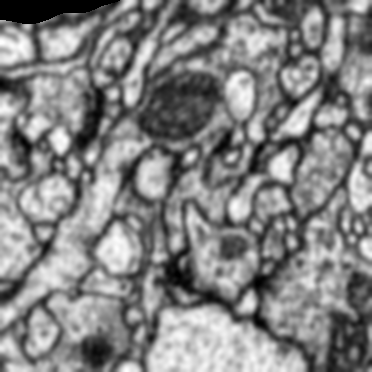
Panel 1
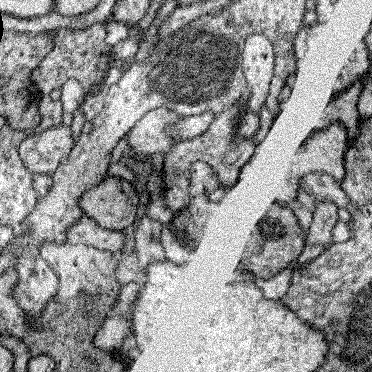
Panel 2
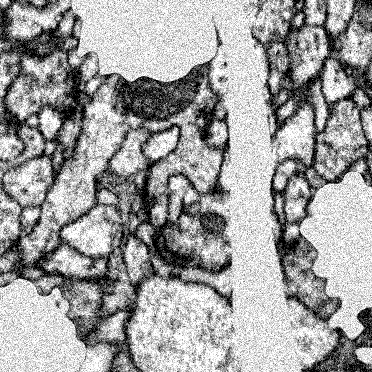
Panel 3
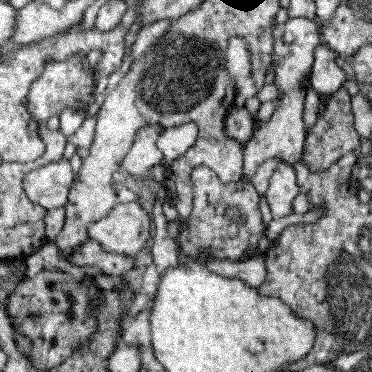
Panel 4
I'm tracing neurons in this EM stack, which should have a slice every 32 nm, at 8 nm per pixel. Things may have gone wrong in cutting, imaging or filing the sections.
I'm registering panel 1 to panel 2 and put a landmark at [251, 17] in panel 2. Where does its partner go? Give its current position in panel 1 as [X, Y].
[230, 52]

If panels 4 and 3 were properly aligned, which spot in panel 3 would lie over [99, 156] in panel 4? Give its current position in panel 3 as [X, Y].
[80, 157]

